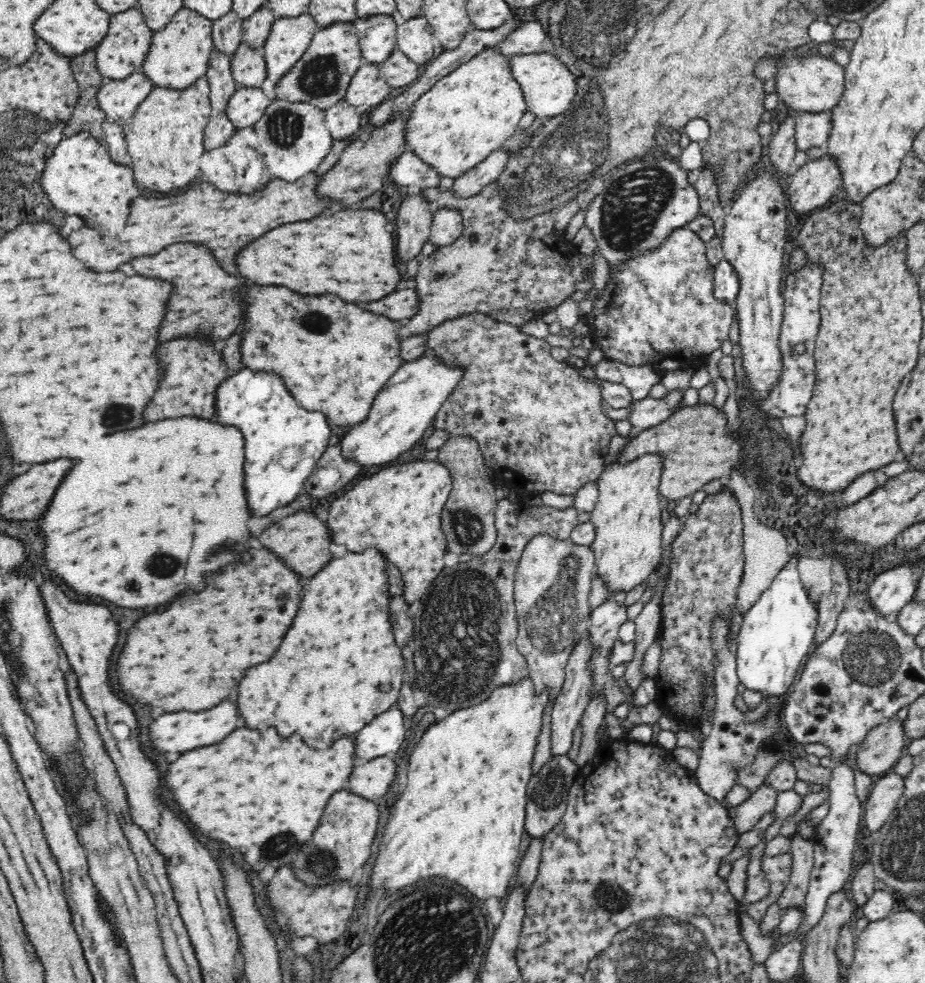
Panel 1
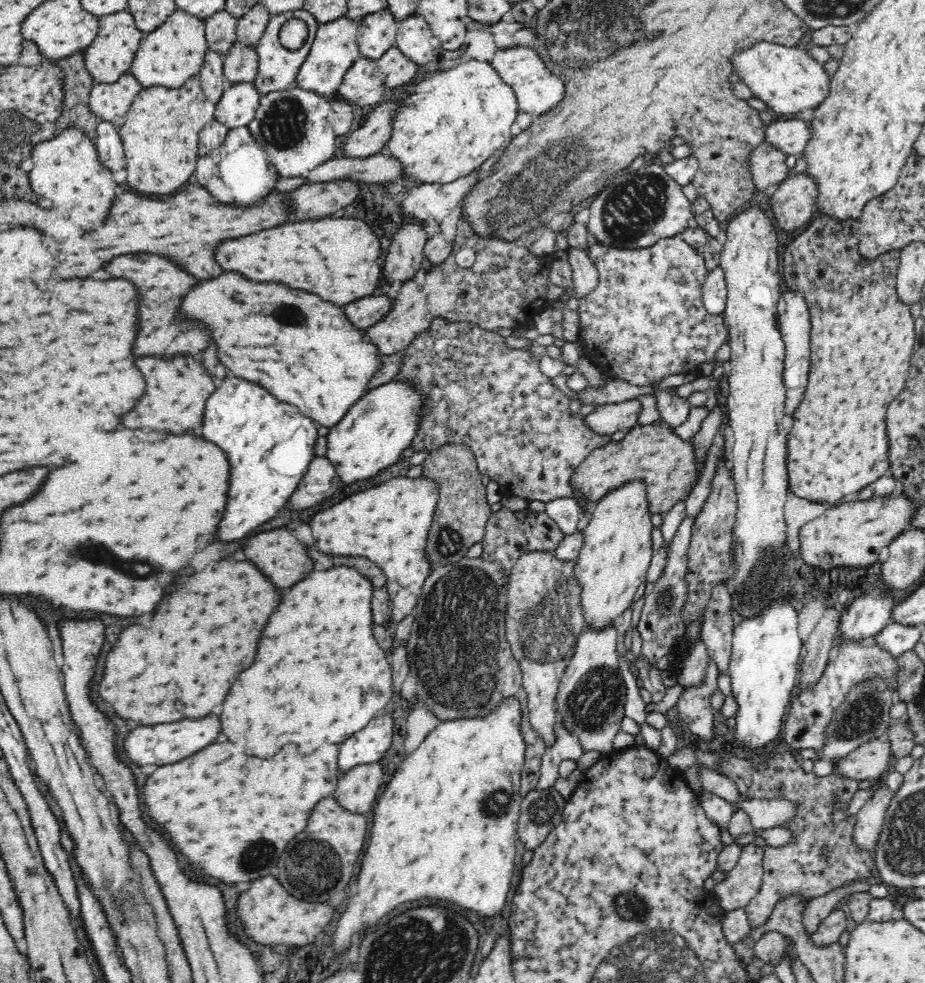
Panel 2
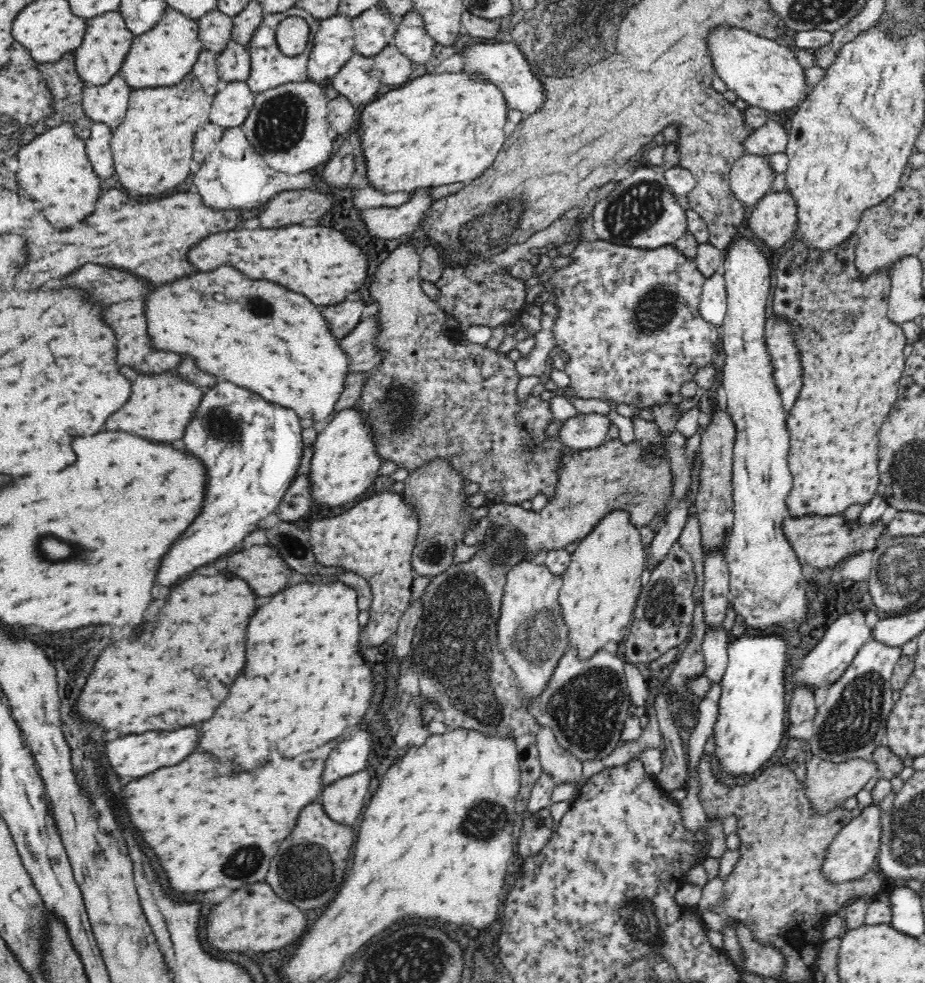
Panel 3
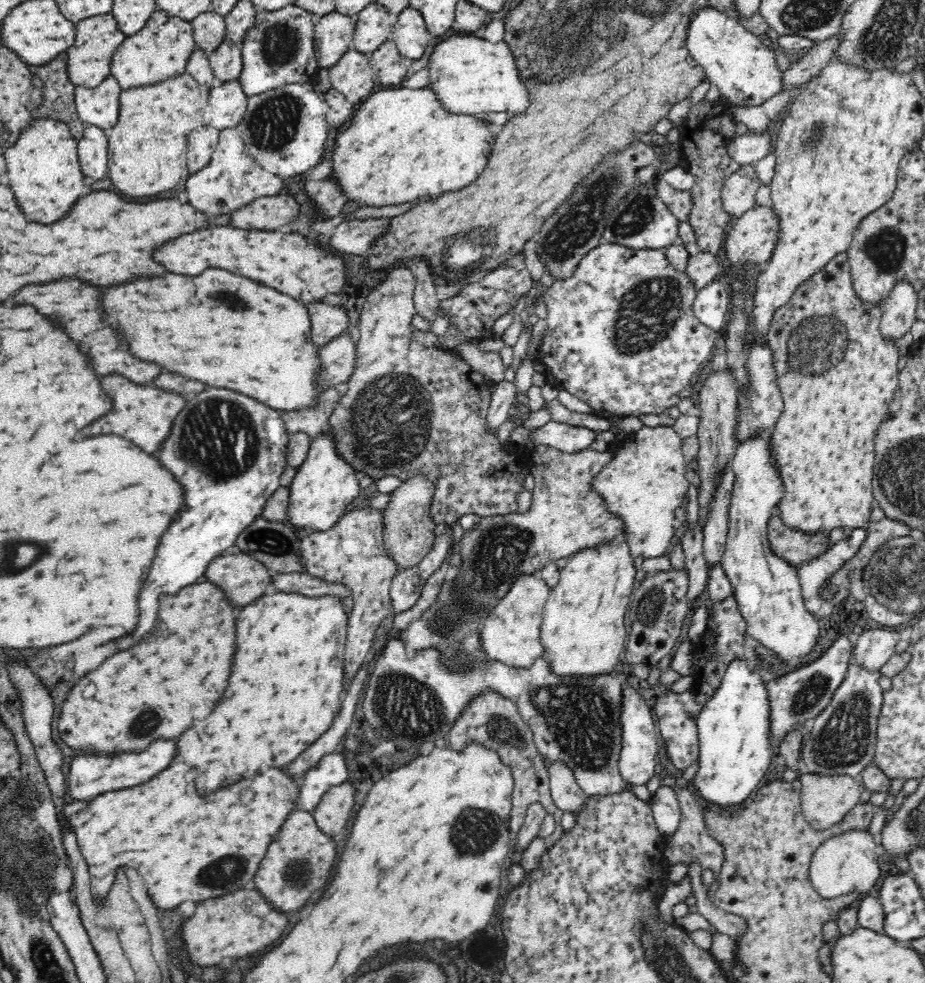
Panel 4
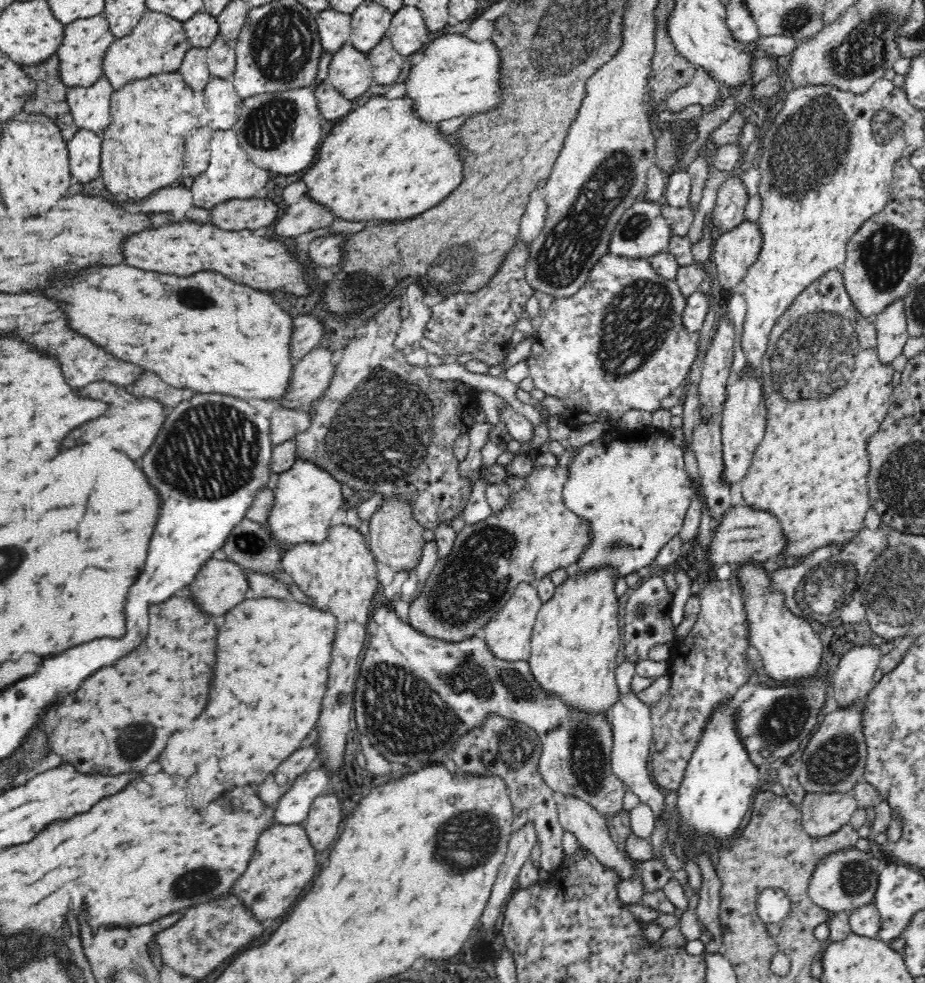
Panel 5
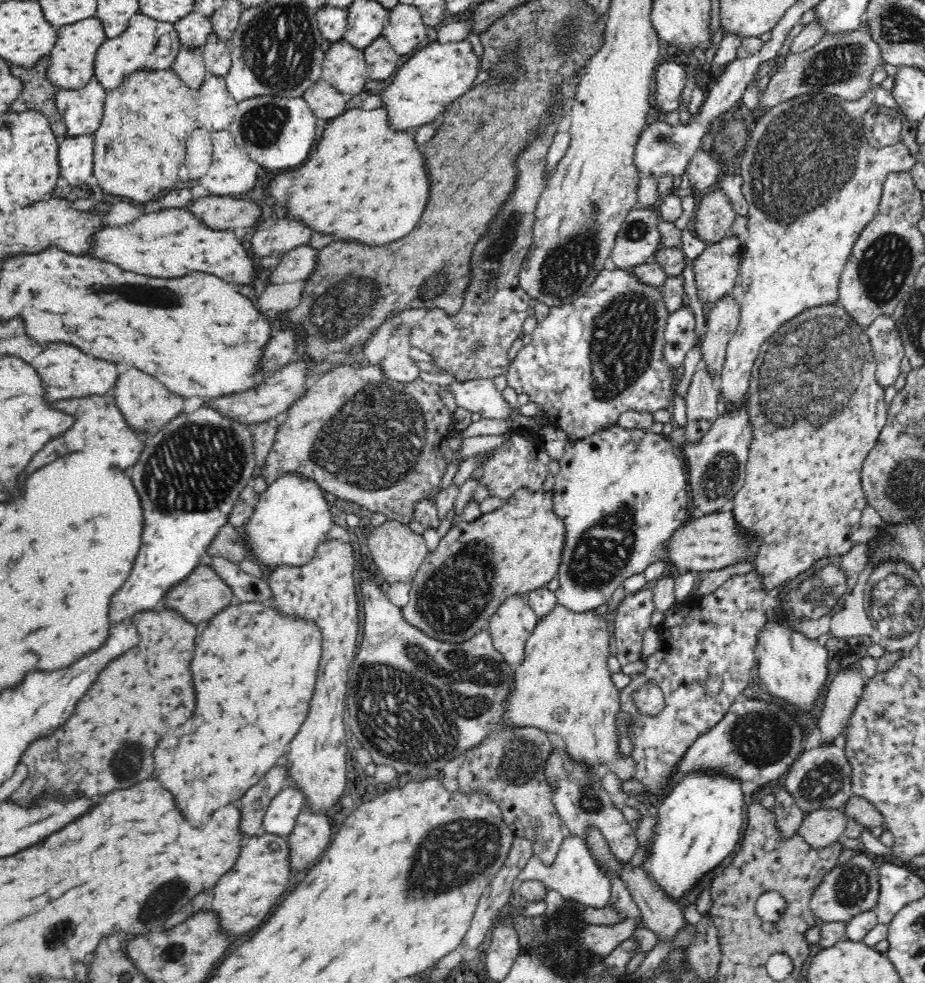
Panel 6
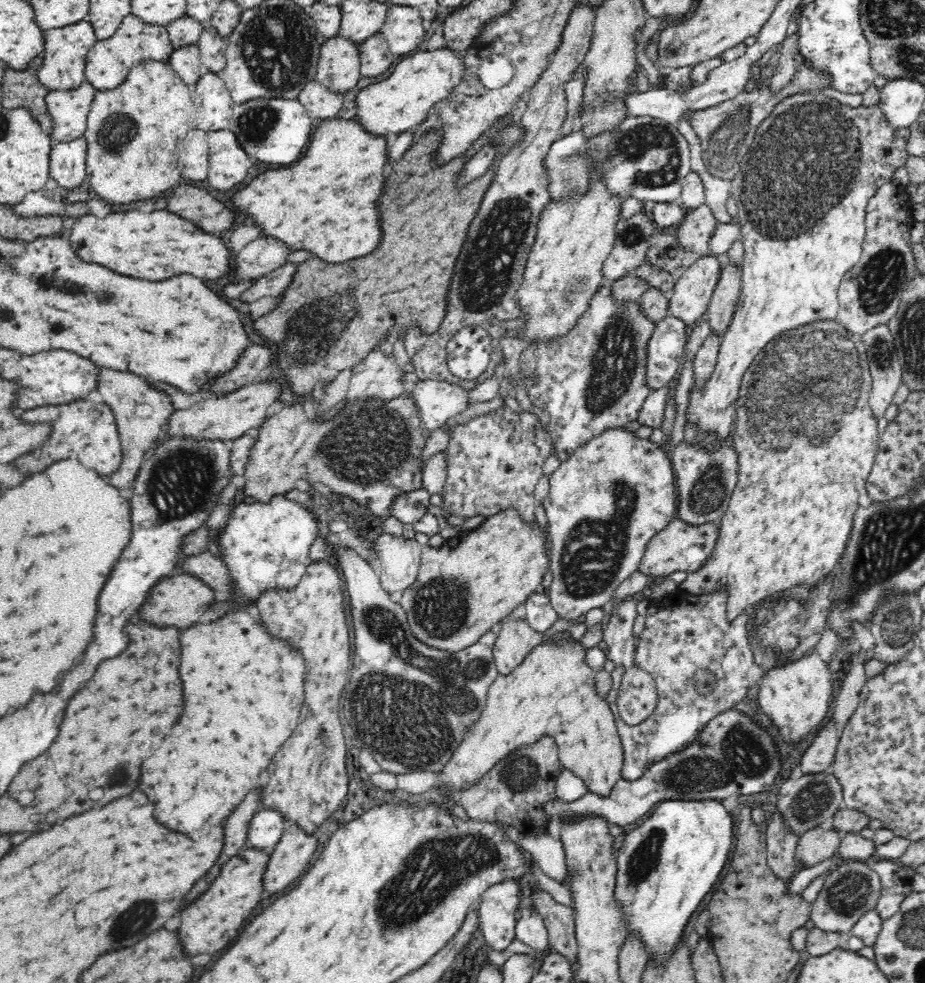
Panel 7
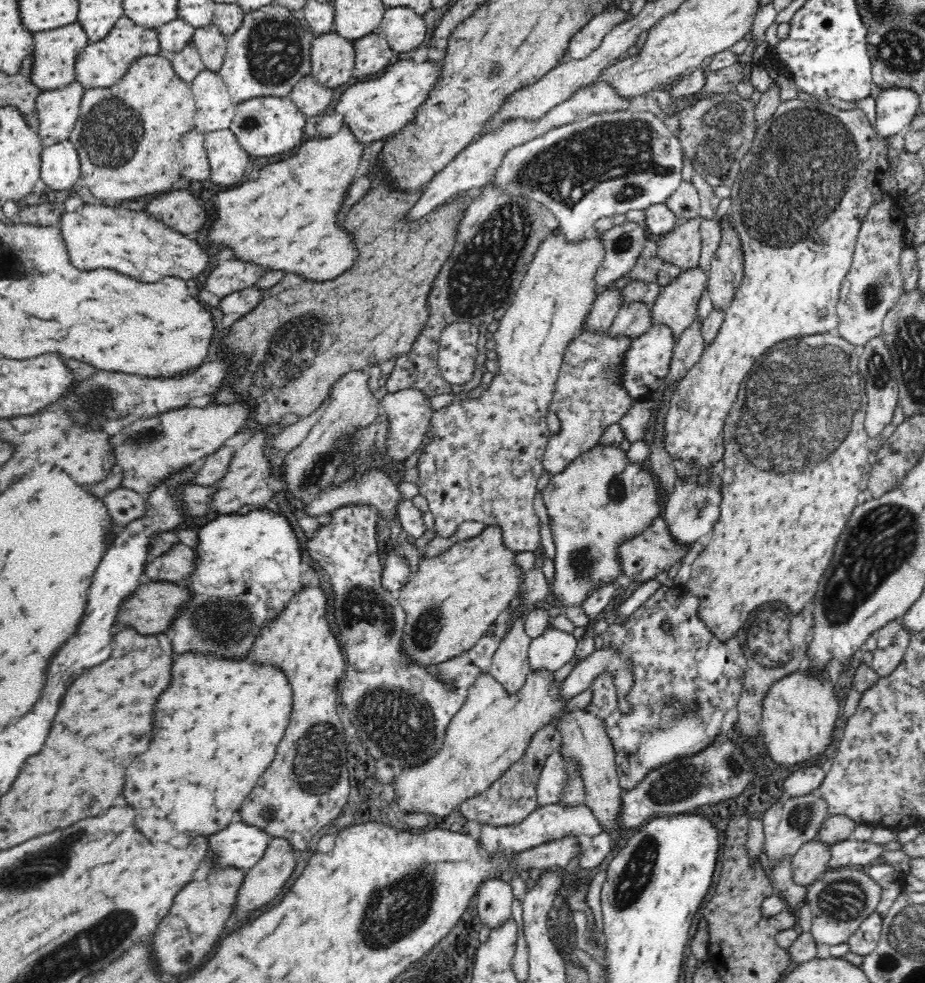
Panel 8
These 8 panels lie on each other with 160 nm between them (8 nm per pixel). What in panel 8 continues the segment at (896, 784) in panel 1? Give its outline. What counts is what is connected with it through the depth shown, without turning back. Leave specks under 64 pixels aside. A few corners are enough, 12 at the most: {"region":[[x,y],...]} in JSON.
{"region":[[827,870],[807,888],[816,946],[849,941],[882,887],[865,870]]}

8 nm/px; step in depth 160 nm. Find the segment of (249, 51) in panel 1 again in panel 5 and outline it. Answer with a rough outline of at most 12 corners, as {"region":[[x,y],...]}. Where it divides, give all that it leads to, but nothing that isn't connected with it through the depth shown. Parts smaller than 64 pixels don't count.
{"region":[[220,34],[206,49],[212,78],[230,80],[235,47]]}

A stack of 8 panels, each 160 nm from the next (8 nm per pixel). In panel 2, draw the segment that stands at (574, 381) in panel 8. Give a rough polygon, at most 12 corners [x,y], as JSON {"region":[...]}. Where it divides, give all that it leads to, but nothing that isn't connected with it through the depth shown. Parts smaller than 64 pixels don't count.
{"region":[[680,235],[585,249],[578,344],[607,376],[656,385],[728,338],[709,270]]}

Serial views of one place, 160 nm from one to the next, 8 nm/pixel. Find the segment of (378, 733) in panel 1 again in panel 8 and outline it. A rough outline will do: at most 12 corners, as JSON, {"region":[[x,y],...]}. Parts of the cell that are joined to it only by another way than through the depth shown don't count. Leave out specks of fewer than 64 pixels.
{"region":[[230,822],[210,836],[212,871],[250,870],[262,858],[270,835]]}

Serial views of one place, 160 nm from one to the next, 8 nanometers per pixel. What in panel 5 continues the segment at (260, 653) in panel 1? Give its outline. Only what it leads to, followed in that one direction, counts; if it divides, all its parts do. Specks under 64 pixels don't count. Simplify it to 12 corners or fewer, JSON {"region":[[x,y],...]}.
{"region":[[150,606],[146,640],[58,708],[50,750],[142,772],[206,708],[216,624]]}

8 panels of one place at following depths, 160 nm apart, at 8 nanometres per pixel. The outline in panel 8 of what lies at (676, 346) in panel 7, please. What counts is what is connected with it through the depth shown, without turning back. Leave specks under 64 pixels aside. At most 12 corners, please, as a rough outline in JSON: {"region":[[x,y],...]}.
{"region":[[665,326],[630,339],[618,379],[632,399],[669,373],[674,344]]}

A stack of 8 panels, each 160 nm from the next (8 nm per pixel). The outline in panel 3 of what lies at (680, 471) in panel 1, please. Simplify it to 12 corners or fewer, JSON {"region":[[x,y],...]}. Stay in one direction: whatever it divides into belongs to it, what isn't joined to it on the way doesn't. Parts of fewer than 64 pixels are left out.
{"region":[[637,439],[558,454],[540,512],[488,505],[501,567],[580,542],[612,511],[650,525],[671,458]]}

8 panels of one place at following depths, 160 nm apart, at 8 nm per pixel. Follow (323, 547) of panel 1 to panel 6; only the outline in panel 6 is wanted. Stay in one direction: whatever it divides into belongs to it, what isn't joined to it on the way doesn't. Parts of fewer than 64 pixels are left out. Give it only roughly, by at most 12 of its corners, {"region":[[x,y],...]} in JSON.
{"region":[[210,565],[196,567],[162,598],[192,624],[233,602]]}

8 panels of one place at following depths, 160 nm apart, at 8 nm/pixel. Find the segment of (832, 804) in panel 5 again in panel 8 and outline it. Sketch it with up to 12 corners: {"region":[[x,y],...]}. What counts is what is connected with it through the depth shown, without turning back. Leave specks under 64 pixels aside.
{"region":[[805,842],[790,864],[794,883],[808,888],[829,870],[830,846]]}

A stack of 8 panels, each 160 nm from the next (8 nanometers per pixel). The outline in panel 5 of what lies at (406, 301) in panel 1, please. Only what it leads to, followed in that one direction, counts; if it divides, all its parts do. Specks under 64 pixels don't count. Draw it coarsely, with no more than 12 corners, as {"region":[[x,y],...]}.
{"region":[[311,315],[294,318],[290,356],[302,358],[318,347],[324,324]]}

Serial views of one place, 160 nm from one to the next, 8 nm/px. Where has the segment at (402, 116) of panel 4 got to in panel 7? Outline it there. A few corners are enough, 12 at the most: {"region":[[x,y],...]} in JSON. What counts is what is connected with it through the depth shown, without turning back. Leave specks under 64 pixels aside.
{"region":[[328,119],[230,200],[332,265],[380,242],[391,138]]}

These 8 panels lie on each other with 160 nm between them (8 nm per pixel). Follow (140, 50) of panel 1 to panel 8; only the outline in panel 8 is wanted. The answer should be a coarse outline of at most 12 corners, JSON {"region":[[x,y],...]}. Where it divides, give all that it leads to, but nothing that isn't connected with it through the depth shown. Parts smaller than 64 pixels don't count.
{"region":[[80,24],[34,34],[31,82],[42,91],[75,82],[88,36]]}

